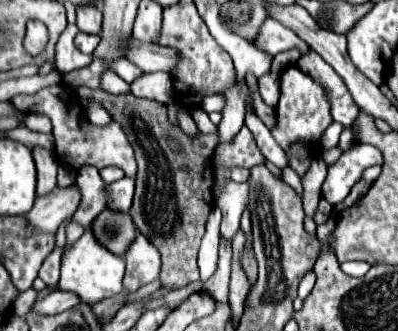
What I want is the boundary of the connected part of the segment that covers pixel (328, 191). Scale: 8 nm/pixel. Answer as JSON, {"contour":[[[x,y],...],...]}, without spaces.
{"contour":[[[356,143],[340,155],[340,159],[328,167],[328,177],[322,185],[322,197],[336,205],[348,191],[362,179],[364,169],[372,165],[382,165],[382,153],[374,145]]]}

